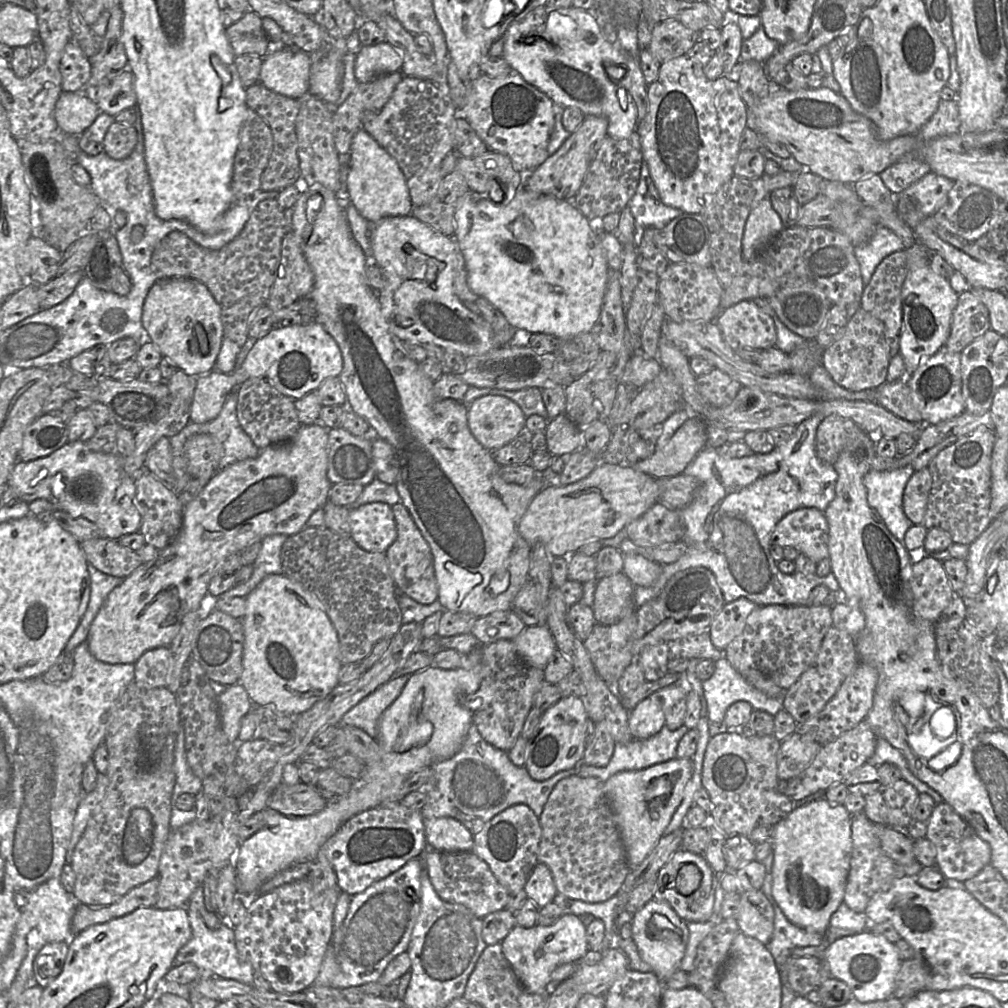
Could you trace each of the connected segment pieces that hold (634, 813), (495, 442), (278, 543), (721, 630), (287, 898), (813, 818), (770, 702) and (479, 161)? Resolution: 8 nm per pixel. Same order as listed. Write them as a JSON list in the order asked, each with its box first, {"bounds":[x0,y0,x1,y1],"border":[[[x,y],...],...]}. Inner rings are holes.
[{"bounds":[604,758,692,869],"border":[[[674,758],[644,769],[618,772],[604,782],[629,869],[639,866],[663,836],[692,774],[692,759]]]},{"bounds":[467,395,526,451],"border":[[[485,395],[475,399],[467,409],[468,425],[475,439],[489,451],[497,450],[525,429],[526,416],[511,399]]]},{"bounds":[215,534,289,600],"border":[[[273,534],[262,541],[261,550],[253,564],[254,570],[247,582],[235,585],[233,588],[215,596],[217,600],[233,597],[246,597],[259,583],[270,574],[283,574],[281,551],[284,542],[289,536],[285,534]]]},{"bounds":[708,597,760,651],"border":[[[744,597],[724,603],[708,629],[712,644],[723,651],[742,633],[747,617],[757,607],[760,606]]]},{"bounds":[234,879,340,993],"border":[[[302,879],[250,903],[244,919],[234,927],[236,948],[243,960],[263,974],[271,991],[295,993],[314,984],[334,932],[333,914],[340,892],[338,888],[315,891]]]},{"bounds":[771,798,852,935],"border":[[[825,798],[794,808],[774,827],[771,839],[774,852],[772,866],[772,896],[786,918],[793,924],[824,935],[830,918],[844,900],[850,867],[852,815],[845,806],[832,805]]]},{"bounds":[702,657,783,724],"border":[[[725,657],[715,662],[713,675],[702,683],[702,687],[707,703],[707,718],[710,722],[717,724],[723,724],[729,706],[740,700],[749,702],[754,710],[765,711],[772,716],[775,716],[783,708],[782,697],[769,697],[750,685]]]},{"bounds":[455,150,521,205],"border":[[[489,150],[488,152],[475,158],[458,156],[455,170],[459,171],[464,176],[469,189],[478,193],[483,198],[489,198],[489,192],[491,188],[493,188],[490,186],[489,189],[489,181],[492,179],[497,180],[504,196],[500,204],[496,205],[507,205],[516,195],[516,190],[519,188],[521,183],[520,173],[513,168],[510,158],[504,154],[494,152],[492,150]]]}]

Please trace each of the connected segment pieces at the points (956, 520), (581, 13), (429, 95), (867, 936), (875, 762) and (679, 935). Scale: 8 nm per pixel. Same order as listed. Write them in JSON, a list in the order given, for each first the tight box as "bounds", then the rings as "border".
[{"bounds":[922,426,993,545],"border":[[[979,426],[941,450],[928,464],[932,486],[922,525],[946,531],[953,543],[970,545],[990,525],[991,454],[993,430]]]},{"bounds":[502,7,638,139],"border":[[[537,7],[523,19],[512,22],[504,33],[502,58],[522,78],[546,94],[554,104],[566,108],[576,107],[585,116],[603,117],[608,120],[607,136],[615,139],[628,138],[638,126],[637,107],[630,91],[611,80],[613,67],[623,68],[626,73],[625,51],[615,43],[608,42],[600,31],[596,17],[580,8]]]},{"bounds":[363,76,459,206],"border":[[[404,76],[391,98],[378,112],[366,112],[363,129],[398,163],[414,206],[429,203],[443,180],[441,163],[454,150],[454,131],[459,112],[448,92],[429,80]]]},{"bounds":[817,930,902,1003],"border":[[[865,930],[819,946],[823,948],[817,958],[828,963],[831,978],[838,979],[848,986],[852,999],[868,1003],[883,1001],[893,996],[895,979],[902,960],[895,945],[884,936]]]},{"bounds":[867,737,944,804],"border":[[[878,737],[875,752],[867,763],[875,767],[878,767],[884,763],[893,764],[900,770],[902,779],[913,785],[919,794],[928,794],[932,797],[936,804],[944,801],[940,794],[919,780],[911,772],[903,754],[882,737]]]},{"bounds":[632,899,688,982],"border":[[[654,899],[633,915],[632,940],[635,942],[641,959],[647,963],[652,972],[665,982],[679,969],[688,943],[688,928],[673,908],[666,902]]]}]

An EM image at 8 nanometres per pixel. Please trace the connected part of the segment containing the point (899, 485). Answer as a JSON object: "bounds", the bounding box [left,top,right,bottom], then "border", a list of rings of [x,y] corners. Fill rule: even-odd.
{"bounds":[863,466,914,542],"border":[[[911,466],[890,471],[870,470],[863,478],[868,505],[877,512],[887,529],[901,542],[913,525],[903,511],[903,493],[914,472]]]}

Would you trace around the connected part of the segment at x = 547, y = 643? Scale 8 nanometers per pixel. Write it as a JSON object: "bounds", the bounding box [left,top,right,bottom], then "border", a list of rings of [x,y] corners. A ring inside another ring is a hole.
{"bounds":[511,624,556,670],"border":[[[546,624],[526,627],[511,641],[524,662],[542,670],[556,650],[554,638]]]}

